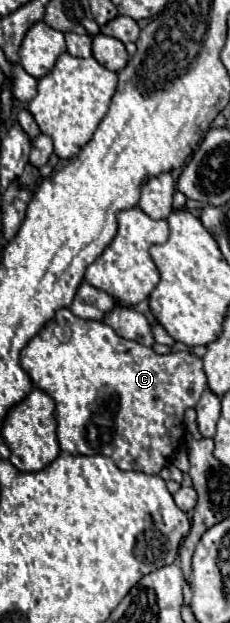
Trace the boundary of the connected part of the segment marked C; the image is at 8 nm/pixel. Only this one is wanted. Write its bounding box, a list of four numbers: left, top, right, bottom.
[21,309,207,475]

